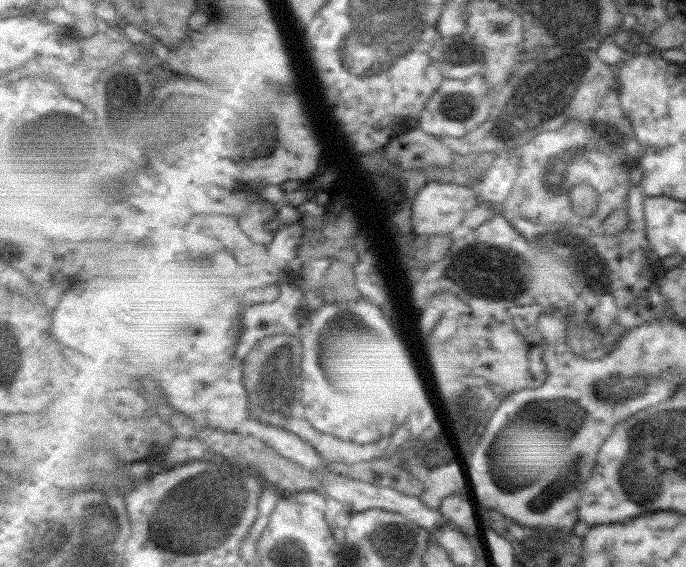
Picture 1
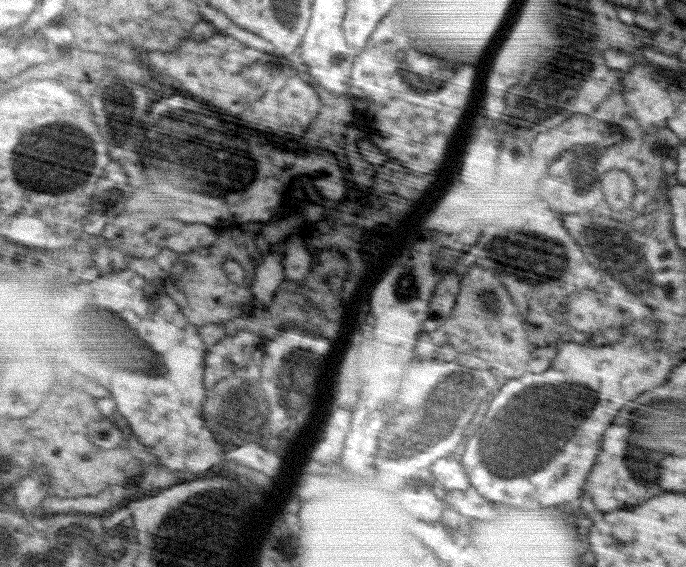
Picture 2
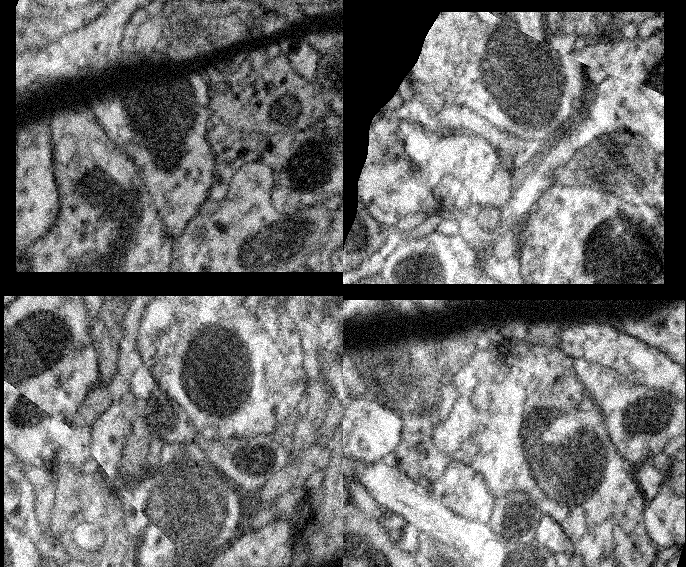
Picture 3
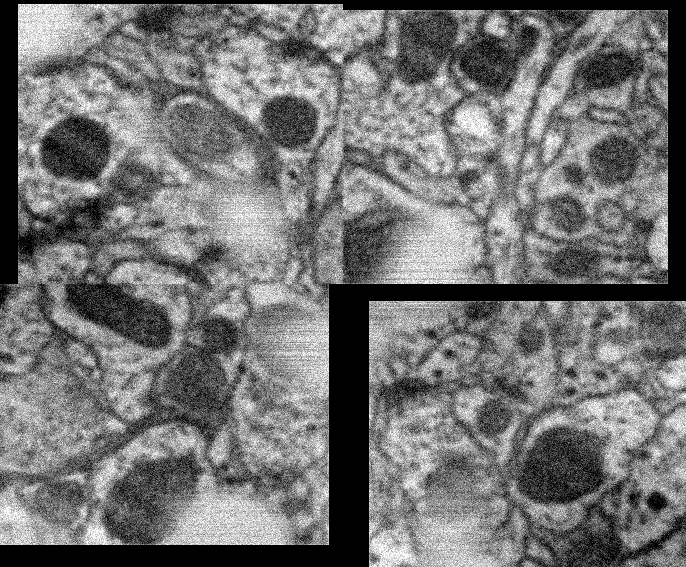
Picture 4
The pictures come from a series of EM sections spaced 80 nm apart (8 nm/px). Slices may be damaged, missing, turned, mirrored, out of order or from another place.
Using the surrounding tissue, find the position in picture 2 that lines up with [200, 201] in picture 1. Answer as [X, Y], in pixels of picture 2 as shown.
[184, 237]

